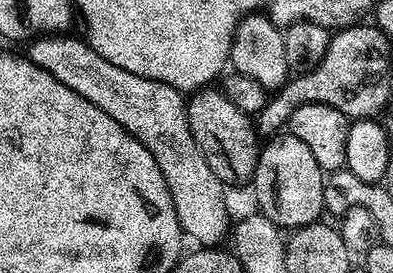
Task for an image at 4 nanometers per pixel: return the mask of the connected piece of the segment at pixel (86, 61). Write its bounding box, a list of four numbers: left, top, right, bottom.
[27,34,229,246]

